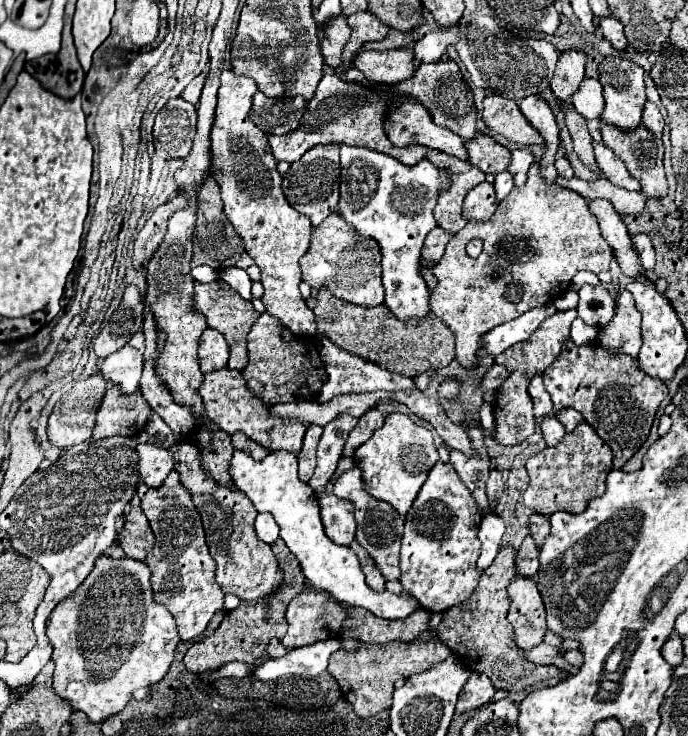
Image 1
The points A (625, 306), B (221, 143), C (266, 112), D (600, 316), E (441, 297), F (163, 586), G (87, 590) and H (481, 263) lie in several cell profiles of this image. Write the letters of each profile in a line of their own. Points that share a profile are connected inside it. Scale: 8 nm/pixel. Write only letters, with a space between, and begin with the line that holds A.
A
B
C
D
E H
F
G

